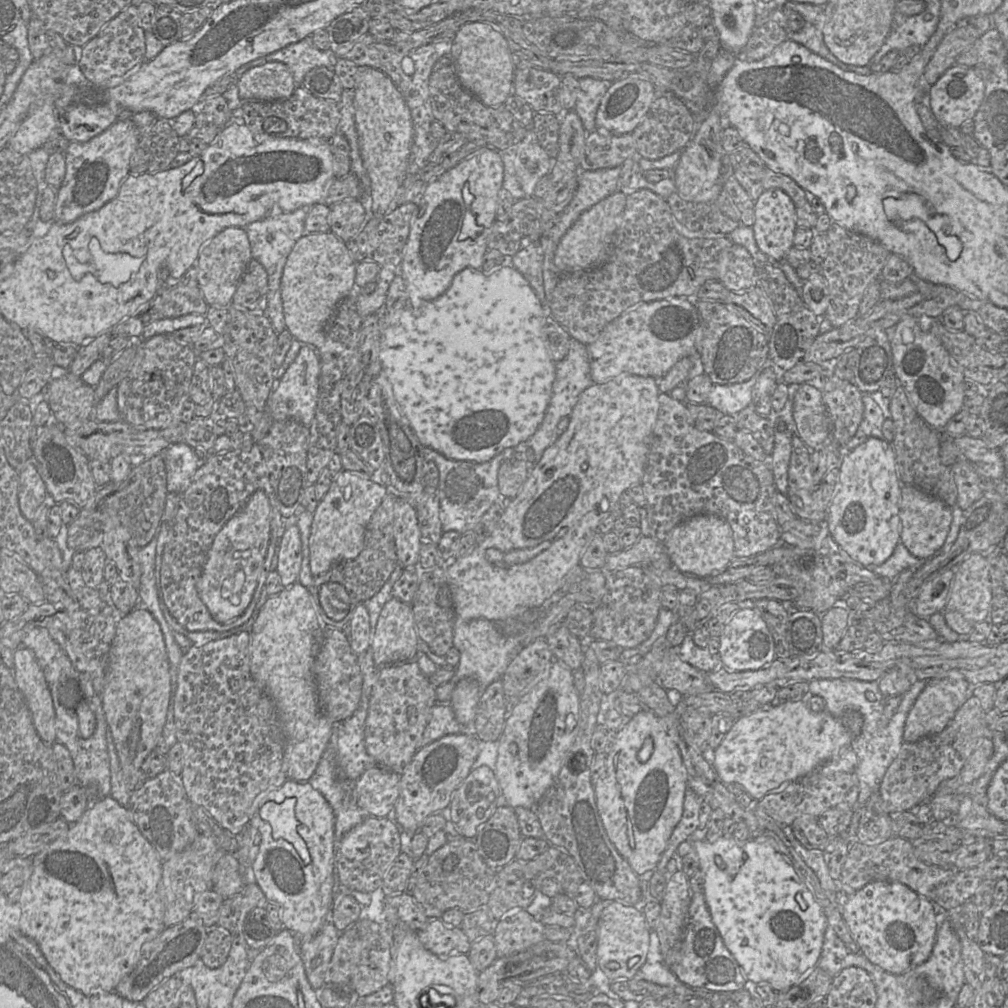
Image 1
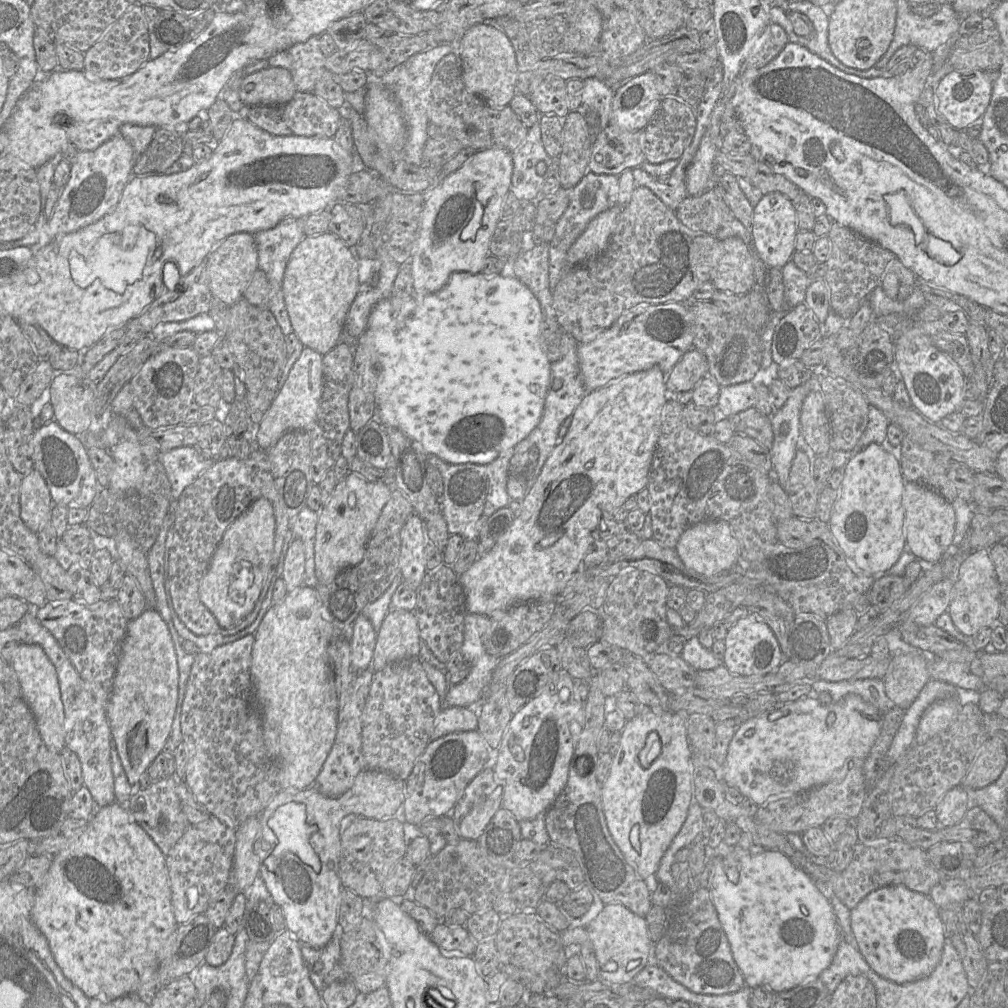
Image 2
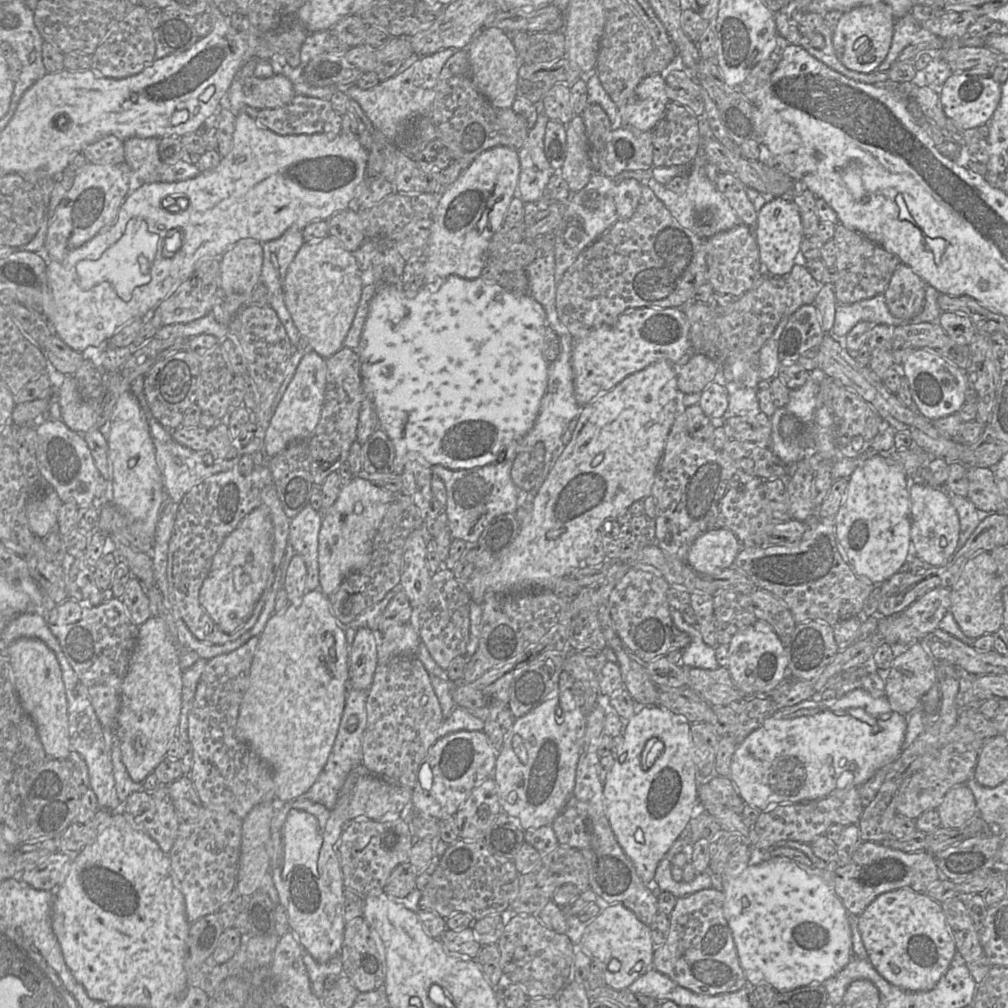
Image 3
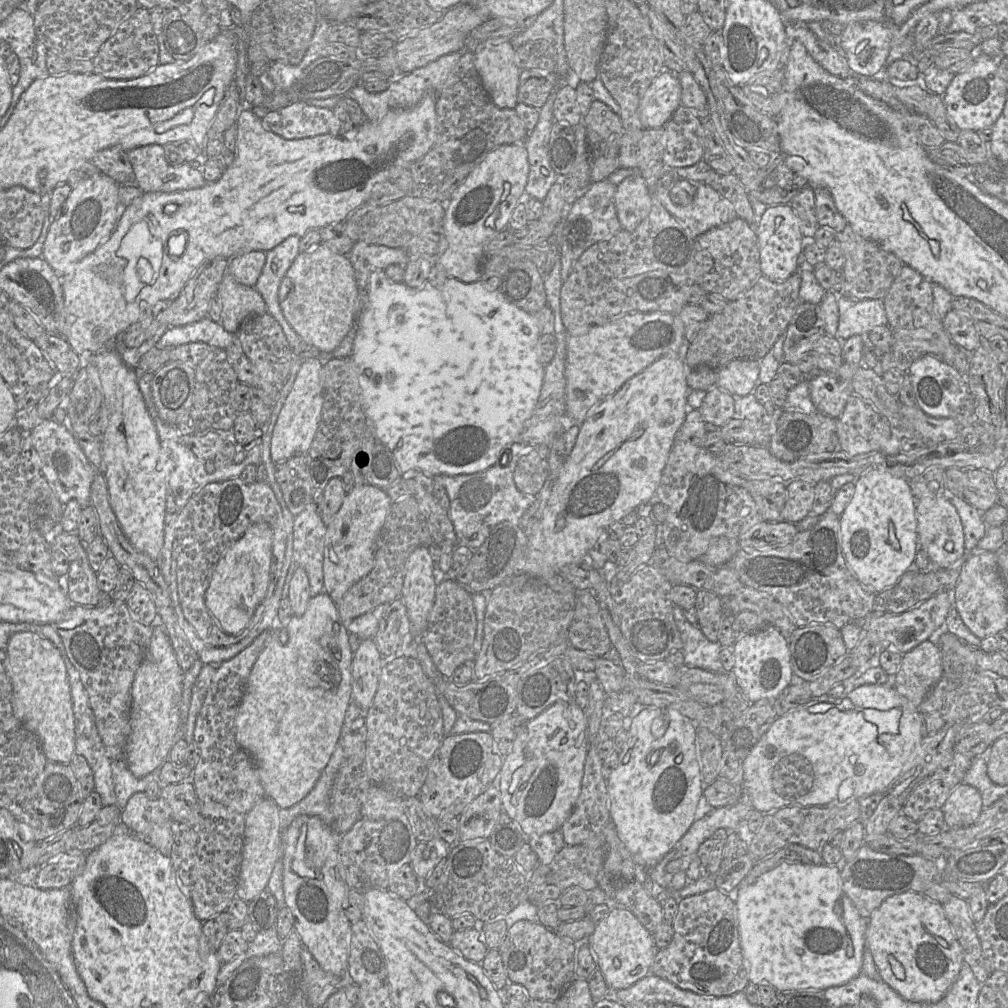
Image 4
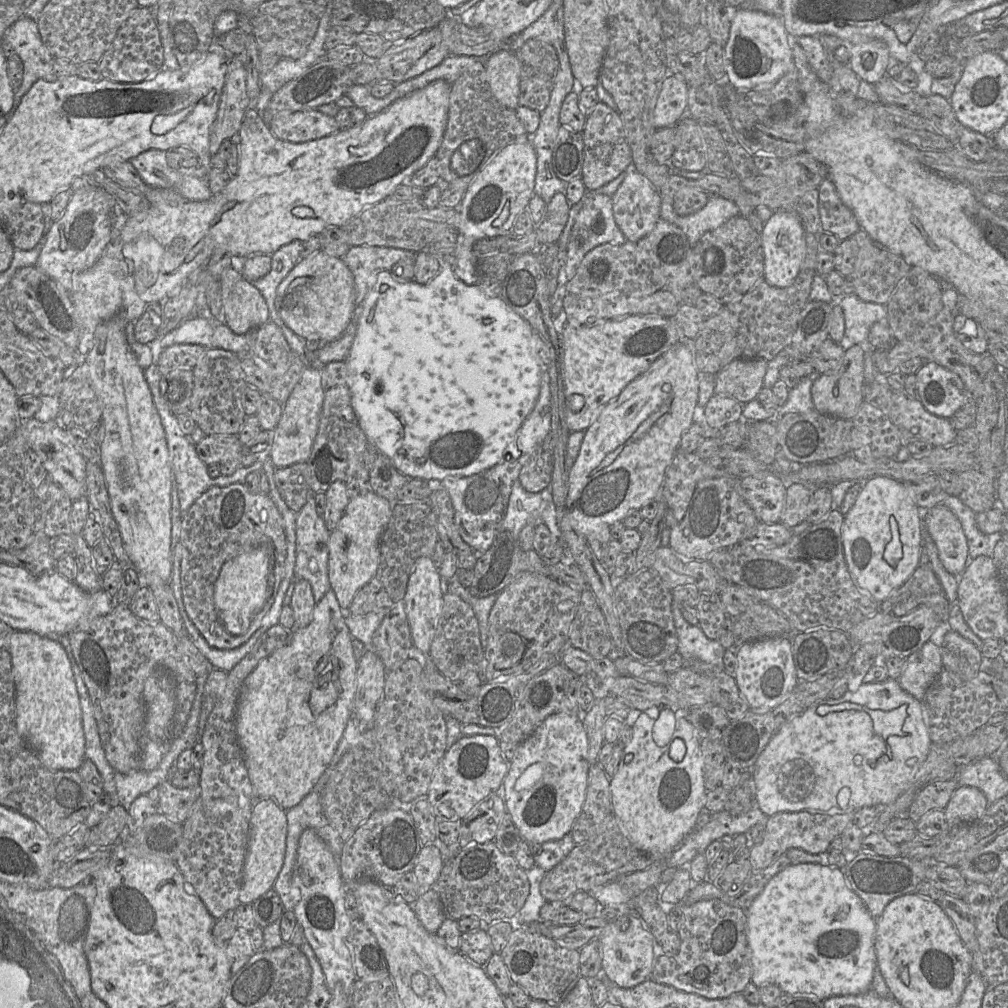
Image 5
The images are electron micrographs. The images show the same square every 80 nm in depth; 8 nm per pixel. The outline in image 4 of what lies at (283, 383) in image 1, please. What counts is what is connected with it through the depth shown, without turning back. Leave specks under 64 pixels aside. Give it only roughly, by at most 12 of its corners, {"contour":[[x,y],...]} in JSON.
{"contour":[[301,364],[273,427],[275,464],[309,450],[323,368]]}

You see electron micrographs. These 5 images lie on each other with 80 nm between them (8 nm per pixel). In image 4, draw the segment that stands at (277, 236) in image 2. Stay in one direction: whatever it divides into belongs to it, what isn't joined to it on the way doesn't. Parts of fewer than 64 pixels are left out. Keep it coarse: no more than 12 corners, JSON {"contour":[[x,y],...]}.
{"contour":[[292,235],[265,252],[254,288],[280,324],[295,355],[301,338],[279,304],[279,287],[300,253]]}

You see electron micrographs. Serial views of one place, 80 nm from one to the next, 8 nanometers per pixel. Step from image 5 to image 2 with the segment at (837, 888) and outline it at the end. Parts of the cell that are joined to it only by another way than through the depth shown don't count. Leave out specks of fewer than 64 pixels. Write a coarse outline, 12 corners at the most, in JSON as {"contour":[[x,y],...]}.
{"contour":[[706,845],[750,988],[819,977],[842,939],[785,854]]}

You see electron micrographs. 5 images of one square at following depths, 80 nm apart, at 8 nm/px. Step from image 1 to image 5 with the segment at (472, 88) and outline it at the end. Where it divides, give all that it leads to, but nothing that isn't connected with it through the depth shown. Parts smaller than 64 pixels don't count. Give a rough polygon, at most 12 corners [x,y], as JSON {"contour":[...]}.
{"contour":[[509,49],[484,59],[491,91],[519,104],[519,61]]}

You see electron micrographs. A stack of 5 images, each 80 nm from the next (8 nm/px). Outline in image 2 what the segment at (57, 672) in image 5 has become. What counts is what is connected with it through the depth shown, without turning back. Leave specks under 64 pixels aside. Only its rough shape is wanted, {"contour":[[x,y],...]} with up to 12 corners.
{"contour":[[19,644],[11,666],[45,745],[65,746],[54,665],[37,644]]}

